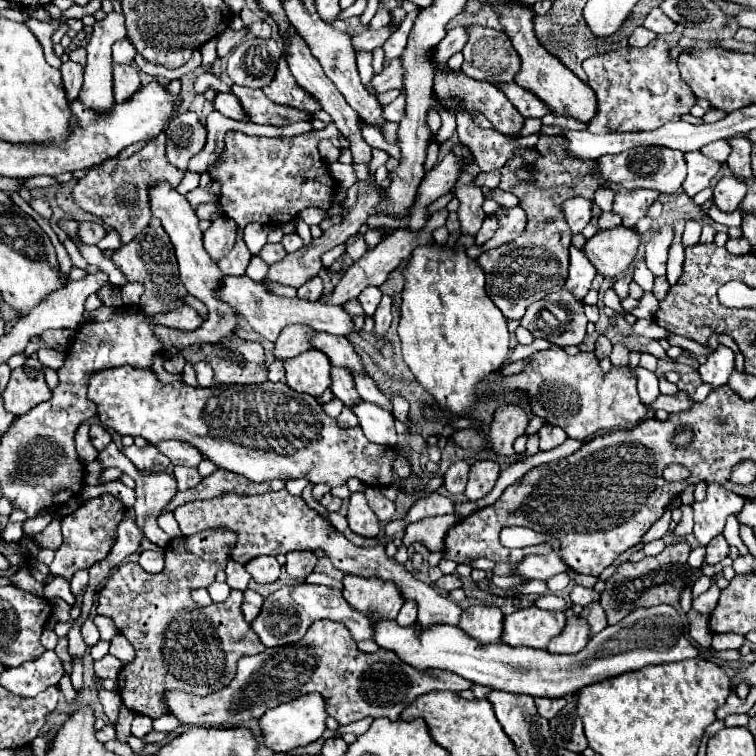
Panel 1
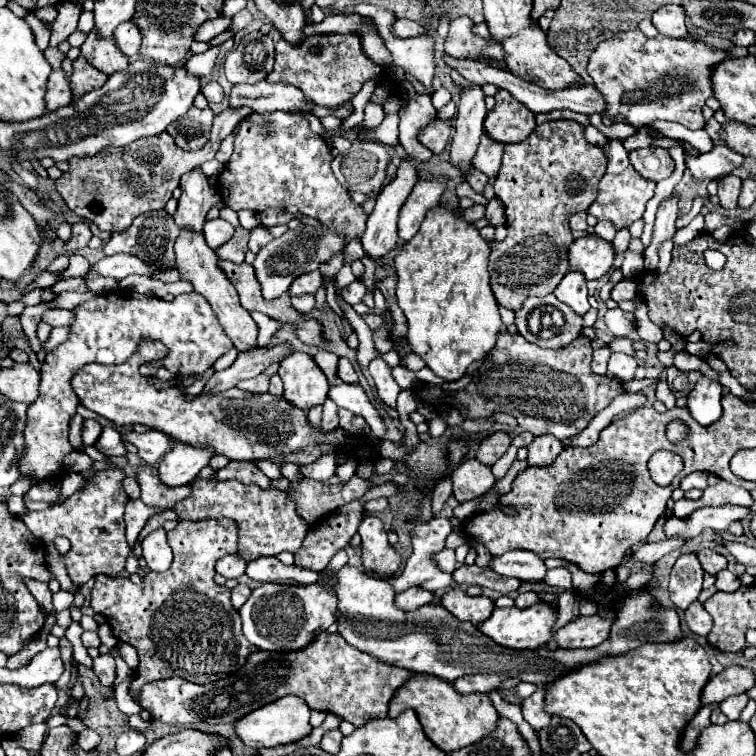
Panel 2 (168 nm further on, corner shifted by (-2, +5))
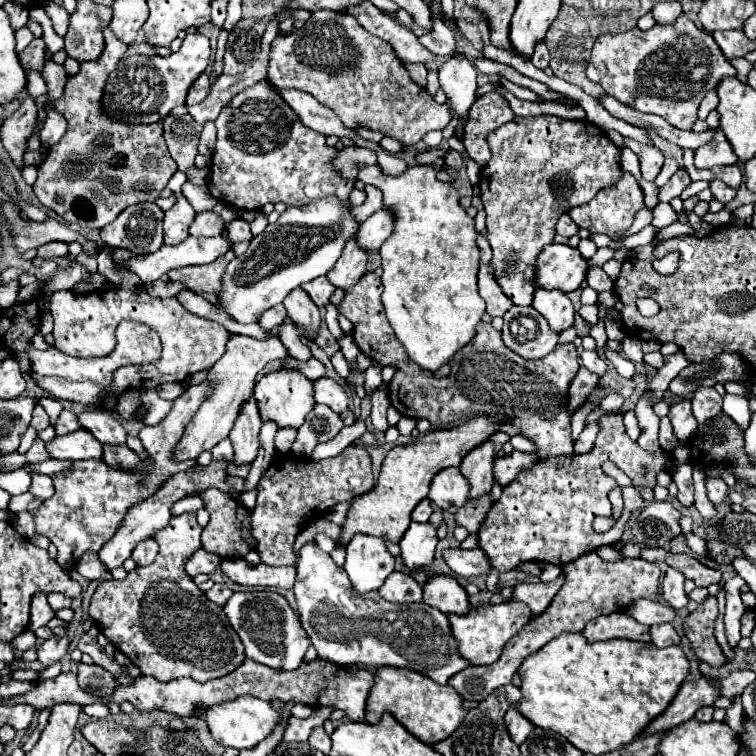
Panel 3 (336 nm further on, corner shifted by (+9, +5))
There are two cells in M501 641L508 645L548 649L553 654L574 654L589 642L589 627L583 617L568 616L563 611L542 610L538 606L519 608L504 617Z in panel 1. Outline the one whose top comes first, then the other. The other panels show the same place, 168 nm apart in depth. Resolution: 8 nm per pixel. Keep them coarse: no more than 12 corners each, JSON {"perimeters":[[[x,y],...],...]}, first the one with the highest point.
{"perimeters":[[[519,608],[504,617],[501,641],[547,649],[567,613]],[[583,617],[566,627],[547,645],[553,654],[574,654],[589,642]]]}

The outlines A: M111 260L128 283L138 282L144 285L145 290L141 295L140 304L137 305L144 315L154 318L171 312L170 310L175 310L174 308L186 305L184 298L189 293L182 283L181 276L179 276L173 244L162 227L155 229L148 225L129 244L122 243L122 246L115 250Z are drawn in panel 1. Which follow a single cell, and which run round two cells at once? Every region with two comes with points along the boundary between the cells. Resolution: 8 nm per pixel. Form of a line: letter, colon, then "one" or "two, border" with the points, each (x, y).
A: one

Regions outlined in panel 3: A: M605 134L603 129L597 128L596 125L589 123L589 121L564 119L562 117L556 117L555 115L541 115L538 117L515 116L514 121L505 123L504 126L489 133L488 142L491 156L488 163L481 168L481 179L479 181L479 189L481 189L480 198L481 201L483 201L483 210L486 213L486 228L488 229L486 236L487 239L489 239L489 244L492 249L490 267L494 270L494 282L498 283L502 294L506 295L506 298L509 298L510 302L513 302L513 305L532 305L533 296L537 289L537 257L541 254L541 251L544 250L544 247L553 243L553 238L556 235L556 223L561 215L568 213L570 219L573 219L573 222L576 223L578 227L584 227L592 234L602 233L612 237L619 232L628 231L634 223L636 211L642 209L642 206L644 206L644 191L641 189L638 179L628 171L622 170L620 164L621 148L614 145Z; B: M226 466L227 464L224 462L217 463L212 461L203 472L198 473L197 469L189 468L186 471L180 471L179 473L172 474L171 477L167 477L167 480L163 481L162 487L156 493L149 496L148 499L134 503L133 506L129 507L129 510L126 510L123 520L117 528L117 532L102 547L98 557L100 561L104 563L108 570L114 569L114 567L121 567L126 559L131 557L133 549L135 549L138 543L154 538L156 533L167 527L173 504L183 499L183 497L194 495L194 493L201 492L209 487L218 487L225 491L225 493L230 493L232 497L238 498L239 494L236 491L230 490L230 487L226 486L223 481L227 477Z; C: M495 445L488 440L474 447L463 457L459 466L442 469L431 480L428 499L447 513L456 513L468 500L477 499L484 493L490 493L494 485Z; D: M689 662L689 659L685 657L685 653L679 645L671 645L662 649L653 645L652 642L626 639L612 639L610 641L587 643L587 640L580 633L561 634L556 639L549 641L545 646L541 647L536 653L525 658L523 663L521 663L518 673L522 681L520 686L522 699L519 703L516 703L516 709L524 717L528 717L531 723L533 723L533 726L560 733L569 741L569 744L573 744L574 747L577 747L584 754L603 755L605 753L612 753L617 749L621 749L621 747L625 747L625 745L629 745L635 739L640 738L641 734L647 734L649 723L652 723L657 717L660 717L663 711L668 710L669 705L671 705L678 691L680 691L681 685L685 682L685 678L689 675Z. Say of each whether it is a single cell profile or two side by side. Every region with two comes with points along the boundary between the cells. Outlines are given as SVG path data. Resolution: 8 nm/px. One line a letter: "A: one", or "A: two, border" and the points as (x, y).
A: two, border (621, 169), (618, 179), (613, 184), (602, 187), (587, 202), (573, 206), (567, 212)
B: one
C: two, border (458, 466), (470, 484), (469, 499)
D: one

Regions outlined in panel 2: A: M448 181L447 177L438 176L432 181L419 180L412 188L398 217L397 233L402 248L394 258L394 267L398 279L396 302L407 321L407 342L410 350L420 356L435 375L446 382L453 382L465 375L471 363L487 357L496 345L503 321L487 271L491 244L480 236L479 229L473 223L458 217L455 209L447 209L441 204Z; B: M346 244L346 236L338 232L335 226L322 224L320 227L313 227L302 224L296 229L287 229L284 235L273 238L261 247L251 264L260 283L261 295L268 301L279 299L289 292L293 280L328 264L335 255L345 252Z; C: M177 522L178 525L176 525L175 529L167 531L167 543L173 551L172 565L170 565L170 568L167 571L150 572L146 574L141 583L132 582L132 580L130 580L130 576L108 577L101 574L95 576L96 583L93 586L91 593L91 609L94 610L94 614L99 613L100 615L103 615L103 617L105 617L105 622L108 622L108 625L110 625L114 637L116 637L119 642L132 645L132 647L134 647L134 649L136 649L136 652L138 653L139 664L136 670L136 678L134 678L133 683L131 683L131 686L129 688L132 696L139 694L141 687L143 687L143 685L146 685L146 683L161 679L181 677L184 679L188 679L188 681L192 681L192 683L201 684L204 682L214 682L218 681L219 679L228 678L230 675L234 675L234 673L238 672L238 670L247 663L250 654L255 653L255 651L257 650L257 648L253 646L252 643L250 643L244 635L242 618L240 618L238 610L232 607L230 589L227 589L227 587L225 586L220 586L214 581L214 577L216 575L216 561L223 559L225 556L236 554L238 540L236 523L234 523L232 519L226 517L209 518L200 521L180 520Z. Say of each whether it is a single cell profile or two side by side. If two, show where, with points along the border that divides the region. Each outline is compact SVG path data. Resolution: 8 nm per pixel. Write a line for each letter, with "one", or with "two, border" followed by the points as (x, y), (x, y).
A: two, border (440, 204), (431, 208), (426, 213), (417, 231), (407, 241), (402, 243)
B: one
C: one

